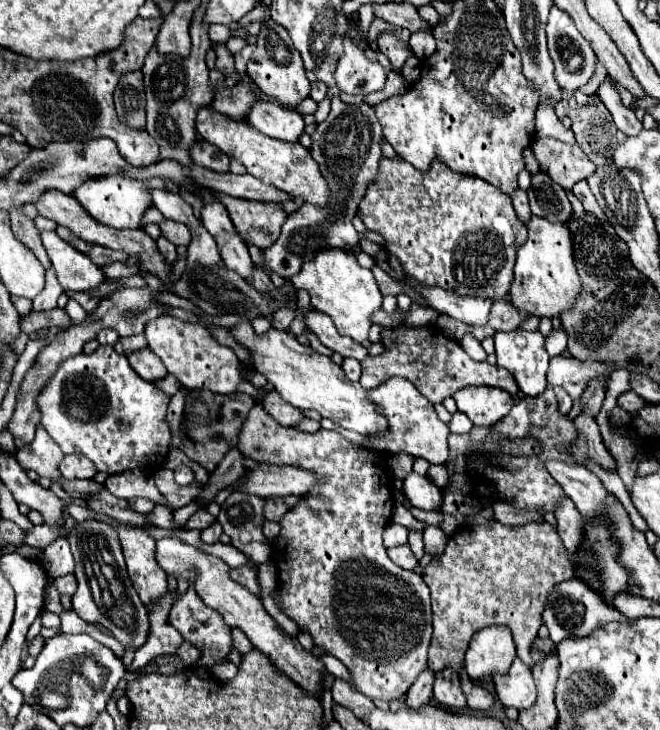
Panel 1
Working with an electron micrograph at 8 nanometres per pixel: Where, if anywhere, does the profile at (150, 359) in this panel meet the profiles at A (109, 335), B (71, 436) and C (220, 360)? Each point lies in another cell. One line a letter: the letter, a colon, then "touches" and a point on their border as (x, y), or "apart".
A: apart
B: touches (137, 372)
C: touches (160, 359)

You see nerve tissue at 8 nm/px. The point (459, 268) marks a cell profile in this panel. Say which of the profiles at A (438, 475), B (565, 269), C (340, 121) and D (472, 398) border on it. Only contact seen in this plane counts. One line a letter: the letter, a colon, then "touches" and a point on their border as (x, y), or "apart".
A: apart
B: touches (515, 257)
C: touches (369, 184)
D: apart

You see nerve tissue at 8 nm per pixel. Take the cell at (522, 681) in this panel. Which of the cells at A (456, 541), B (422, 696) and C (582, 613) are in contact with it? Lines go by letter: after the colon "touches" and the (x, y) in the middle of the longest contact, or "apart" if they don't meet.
A: touches (523, 661)
B: apart
C: apart

